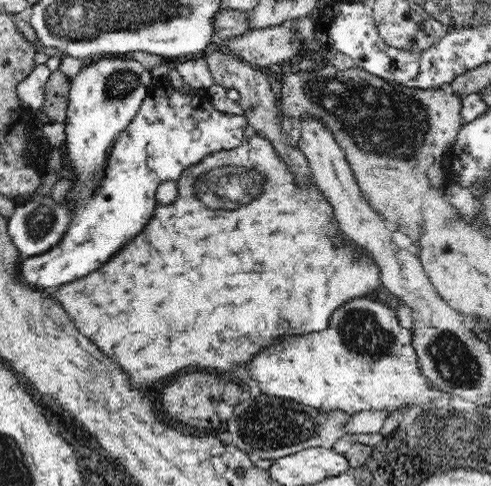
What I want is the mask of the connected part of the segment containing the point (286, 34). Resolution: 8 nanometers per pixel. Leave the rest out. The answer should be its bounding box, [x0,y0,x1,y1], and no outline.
[221,23,306,68]

